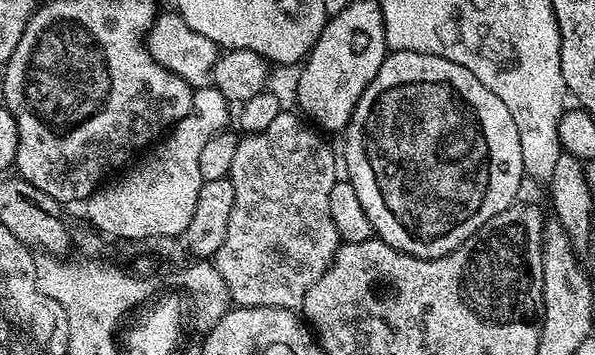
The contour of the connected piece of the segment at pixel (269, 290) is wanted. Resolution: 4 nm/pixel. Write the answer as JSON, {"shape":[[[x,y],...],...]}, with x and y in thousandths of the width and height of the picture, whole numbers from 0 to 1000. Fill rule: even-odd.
{"shape":[[[472,313],[447,363],[412,377],[395,420],[385,482],[393,530],[392,597],[376,679],[360,724],[395,862],[503,873],[521,803],[528,803],[565,718],[573,668],[555,608],[555,538],[568,513],[568,448],[545,403],[545,386],[518,358],[494,321]]]}

